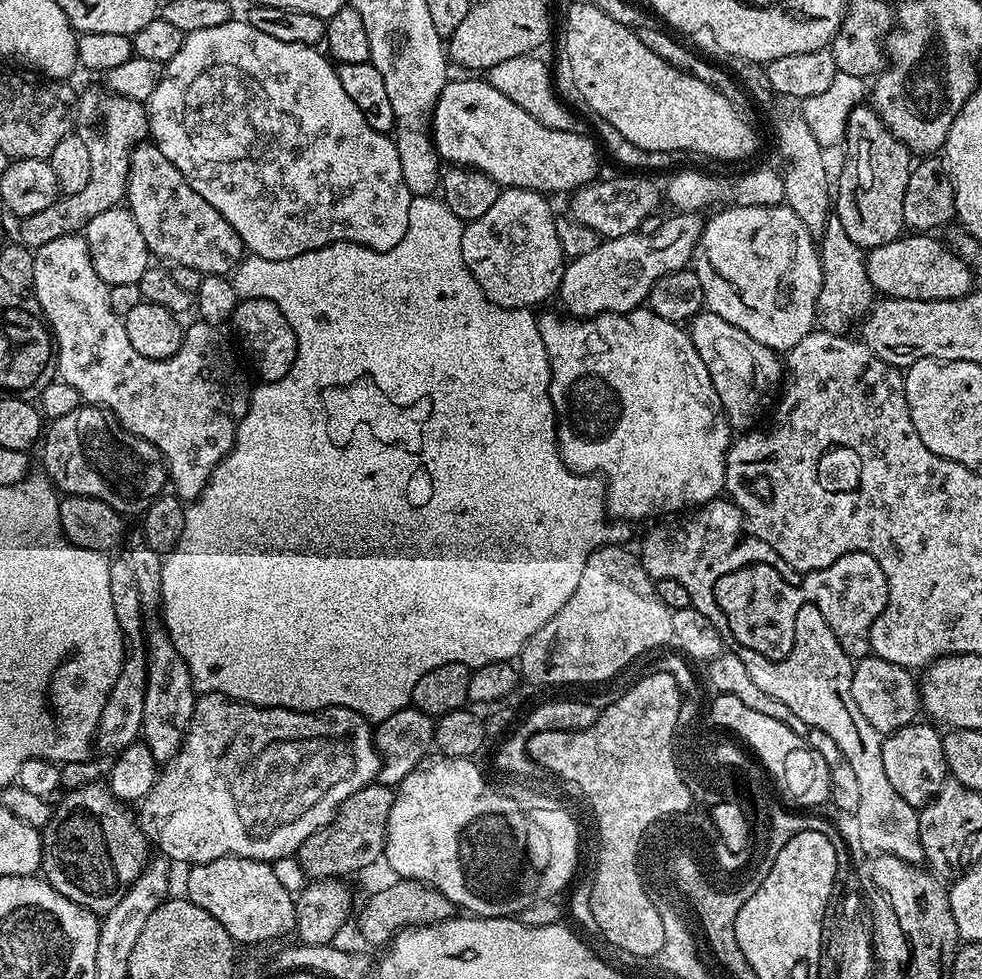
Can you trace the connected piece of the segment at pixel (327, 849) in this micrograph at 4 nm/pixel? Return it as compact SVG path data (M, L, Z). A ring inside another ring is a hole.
M368 784L350 793L341 802L336 817L325 828L310 833L304 840L304 849L299 849L298 859L305 877L313 881L348 878L351 872L360 872L376 859L379 861L388 842L387 819L395 796L395 791L384 784Z

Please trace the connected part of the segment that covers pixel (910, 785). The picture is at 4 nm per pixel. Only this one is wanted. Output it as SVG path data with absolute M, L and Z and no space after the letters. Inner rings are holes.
M908 723L897 732L885 735L882 740L882 767L886 769L886 778L890 778L890 783L894 790L898 790L900 797L917 810L933 800L950 776L941 733L936 733L935 727L932 729L918 723Z

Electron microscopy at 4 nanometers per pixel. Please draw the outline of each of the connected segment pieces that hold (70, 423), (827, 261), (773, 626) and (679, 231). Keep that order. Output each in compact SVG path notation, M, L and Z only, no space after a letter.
M82 406L78 410L70 410L70 414L47 425L42 436L43 444L44 468L49 476L47 479L61 493L96 498L98 502L106 502L106 506L110 506L125 518L139 517L165 491L166 465L160 452L152 444L125 430L116 421L116 415L107 408Z
M836 214L828 217L824 227L824 235L819 237L818 240L818 251L820 253L820 268L824 273L822 274L822 286L818 290L816 318L823 331L844 334L849 331L847 328L851 326L852 320L863 321L867 317L874 303L874 289L864 265L866 252L865 249L859 248L854 242L850 242L850 238L846 238L846 230L842 226L839 215Z
M765 563L751 564L717 581L719 604L727 613L730 628L737 640L766 658L784 658L794 644L798 611L809 602L804 583L794 586L778 574L776 568Z
M677 211L672 215L674 216L668 219L665 217L658 230L652 235L639 232L622 235L621 238L604 240L589 253L569 259L562 274L562 282L558 293L558 300L564 303L565 309L563 308L563 311L572 318L600 316L604 312L632 312L633 309L641 307L647 301L647 296L658 278L687 267L695 255L705 221L702 216L700 218L701 213L699 211Z

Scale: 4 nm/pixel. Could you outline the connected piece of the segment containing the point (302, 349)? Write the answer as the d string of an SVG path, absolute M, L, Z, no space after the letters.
M432 194L417 196L408 208L406 234L402 242L398 242L398 246L390 250L374 252L371 248L361 244L327 244L325 248L319 248L283 262L269 262L261 256L248 254L231 273L230 279L234 290L242 298L261 296L274 302L282 310L282 314L286 314L286 322L290 322L296 335L298 350L294 358L294 366L290 366L286 378L260 382L257 383L257 388L255 385L251 389L248 409L236 431L234 446L224 455L224 461L212 471L212 478L205 486L204 493L185 507L182 538L178 538L172 551L163 557L161 566L162 613L164 612L165 618L168 619L166 628L173 643L176 644L178 654L189 667L192 684L197 693L219 692L232 700L242 700L245 704L254 704L261 708L293 708L296 712L319 713L329 708L349 708L370 722L386 720L412 704L414 686L418 686L418 678L422 678L422 674L430 674L430 670L438 666L458 662L473 669L499 660L515 661L524 648L525 642L538 630L542 630L542 626L546 626L546 622L550 622L550 618L554 618L554 614L558 614L558 610L566 606L570 594L578 590L578 582L582 579L582 569L586 567L586 558L590 558L593 550L608 541L623 541L620 540L624 536L625 525L623 523L604 524L604 520L606 521L606 485L603 479L595 474L572 471L564 465L564 460L560 457L560 448L556 444L556 410L550 396L552 371L546 354L546 346L542 342L542 334L538 330L537 313L526 308L503 308L490 302L490 298L484 293L482 286L478 286L474 274L470 274L462 258L462 234L465 227L465 221L457 218L444 205L443 199Z

